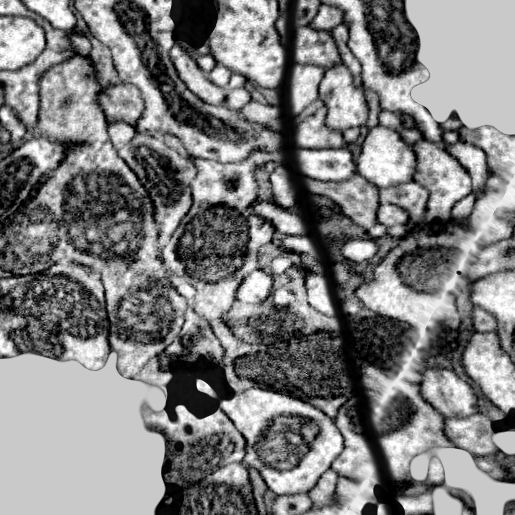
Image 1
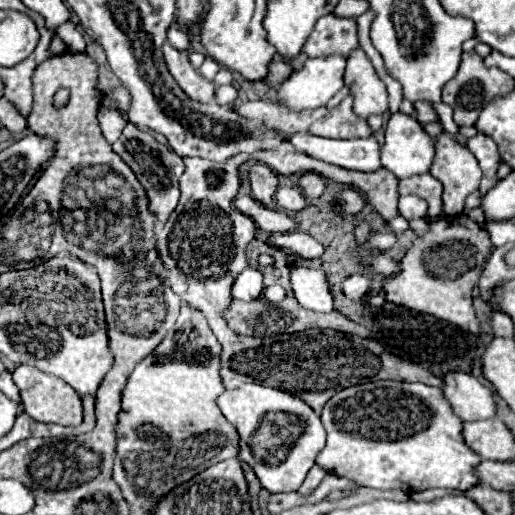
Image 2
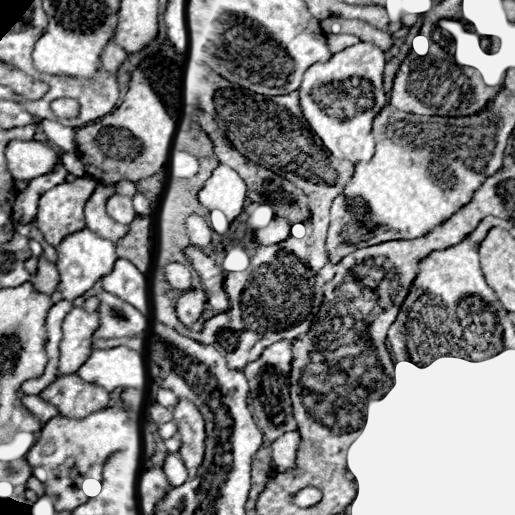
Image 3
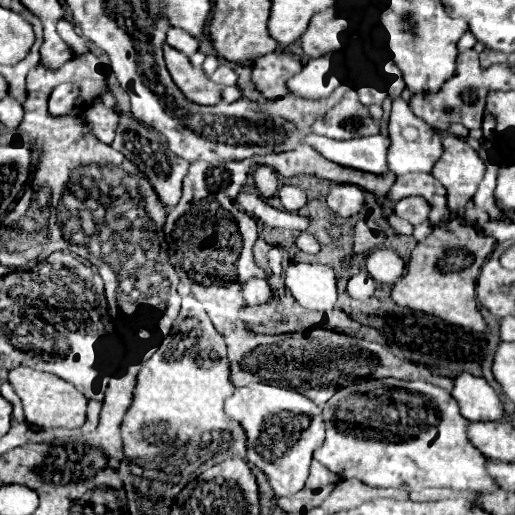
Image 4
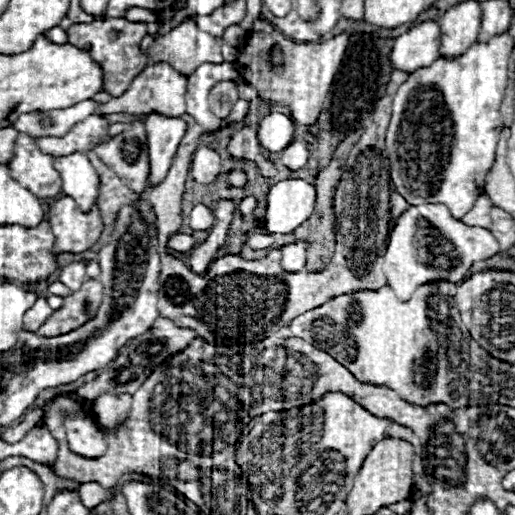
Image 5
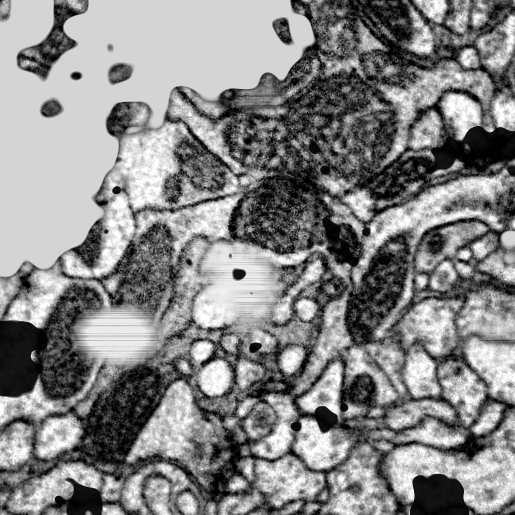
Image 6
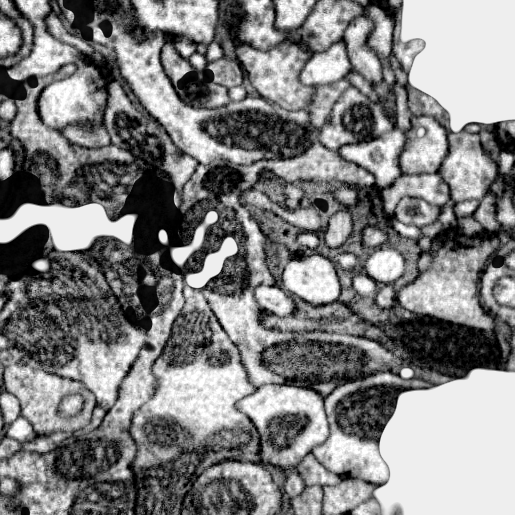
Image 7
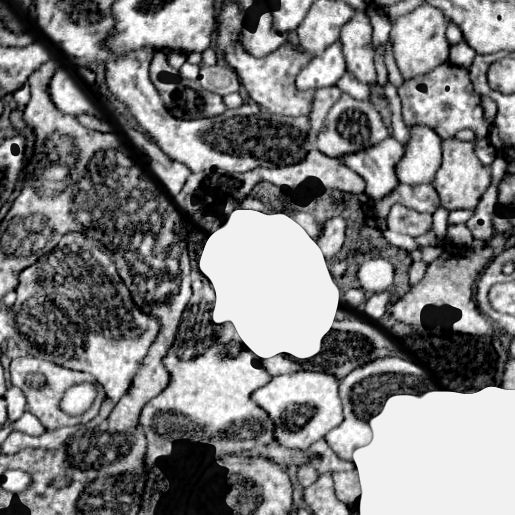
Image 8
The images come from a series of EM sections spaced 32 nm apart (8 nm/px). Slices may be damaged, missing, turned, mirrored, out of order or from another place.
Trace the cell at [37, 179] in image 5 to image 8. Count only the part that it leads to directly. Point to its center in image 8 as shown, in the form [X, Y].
[322, 28]

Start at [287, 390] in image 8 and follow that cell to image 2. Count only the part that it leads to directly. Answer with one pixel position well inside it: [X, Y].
[276, 440]

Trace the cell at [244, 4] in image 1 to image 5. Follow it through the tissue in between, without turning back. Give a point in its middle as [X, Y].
[26, 255]

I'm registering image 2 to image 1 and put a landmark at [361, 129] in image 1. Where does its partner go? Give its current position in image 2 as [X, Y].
[383, 120]

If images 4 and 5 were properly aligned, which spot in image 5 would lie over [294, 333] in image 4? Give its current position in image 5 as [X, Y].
[336, 227]

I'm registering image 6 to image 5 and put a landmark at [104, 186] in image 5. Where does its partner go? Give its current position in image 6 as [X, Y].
[393, 358]

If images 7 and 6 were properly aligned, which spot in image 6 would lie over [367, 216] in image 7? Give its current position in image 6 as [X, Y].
[267, 374]

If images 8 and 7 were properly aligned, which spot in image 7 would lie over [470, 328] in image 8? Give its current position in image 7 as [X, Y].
[476, 322]

